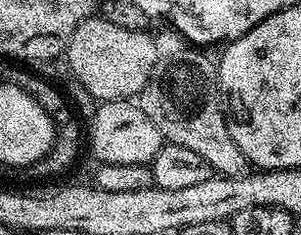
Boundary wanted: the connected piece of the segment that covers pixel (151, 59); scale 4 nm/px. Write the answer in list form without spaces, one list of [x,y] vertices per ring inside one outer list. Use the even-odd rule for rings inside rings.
[[[93,16],[80,22],[68,42],[66,59],[80,86],[100,102],[132,100],[150,78],[150,72],[158,61],[156,42],[148,30],[130,31],[118,28],[105,16]]]

